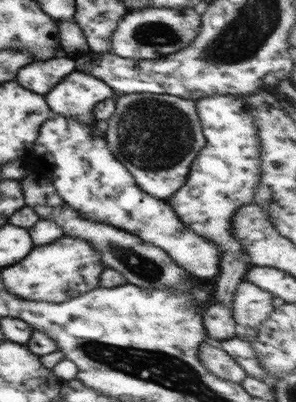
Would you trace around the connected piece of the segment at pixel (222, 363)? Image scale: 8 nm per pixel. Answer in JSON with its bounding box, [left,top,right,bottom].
[198,342,247,383]

